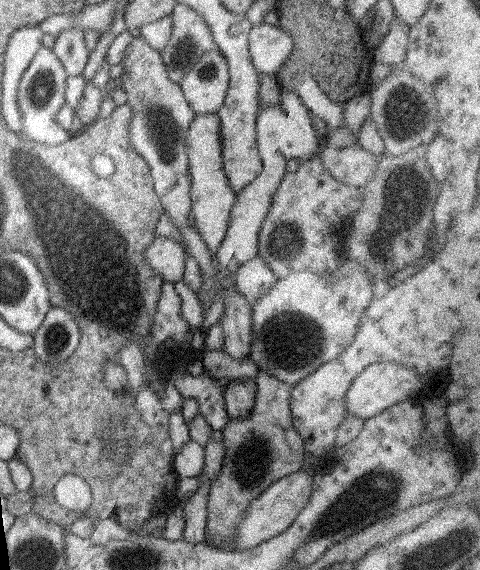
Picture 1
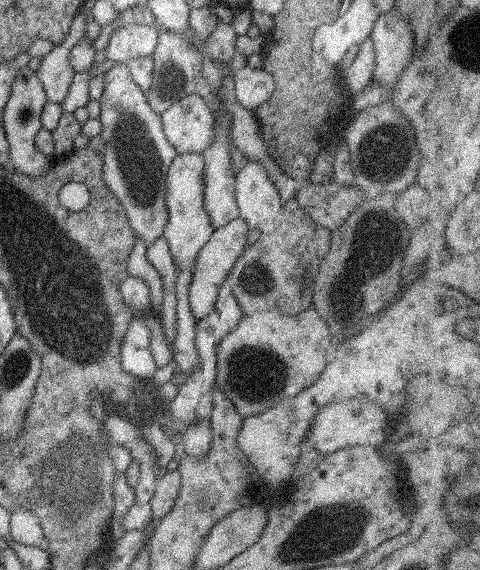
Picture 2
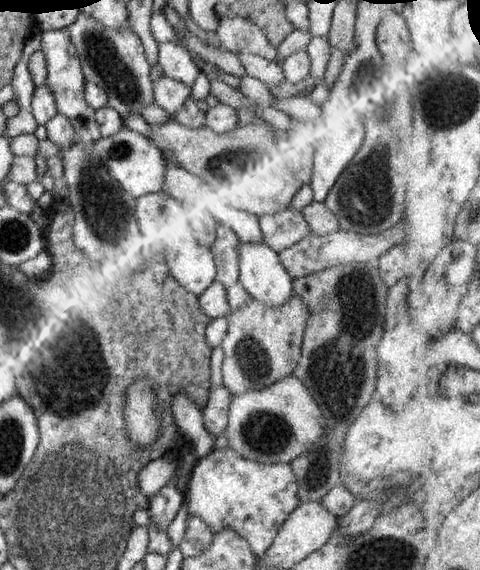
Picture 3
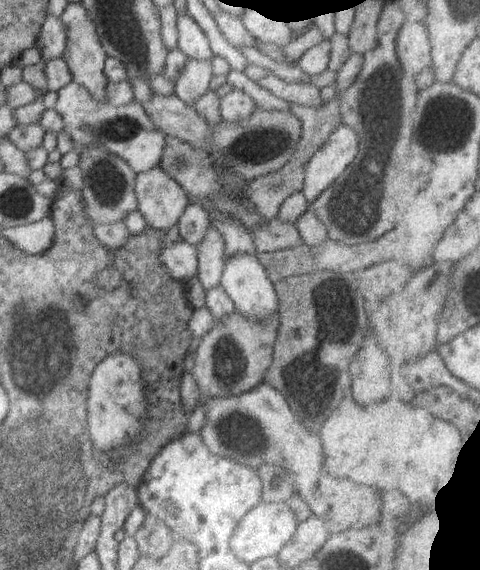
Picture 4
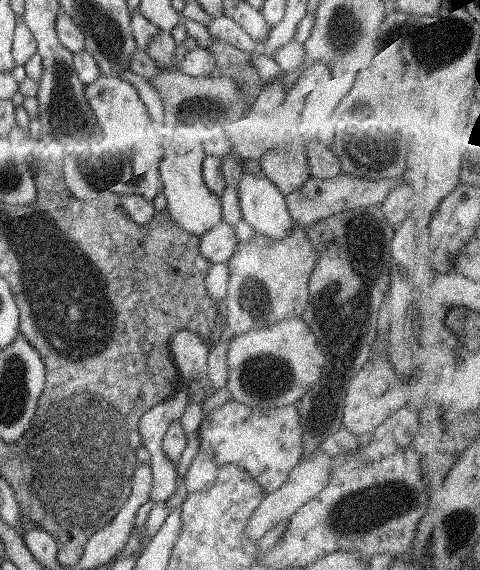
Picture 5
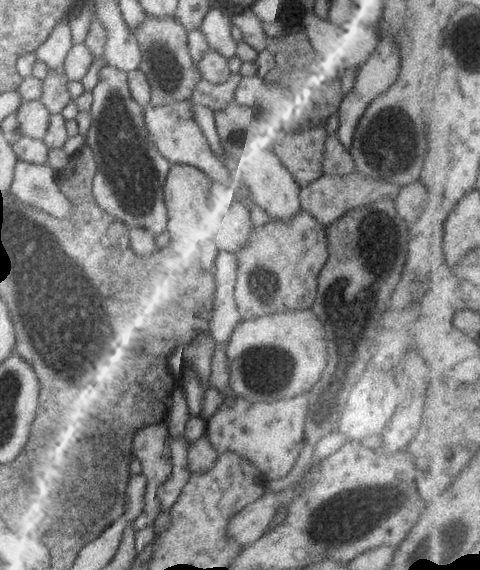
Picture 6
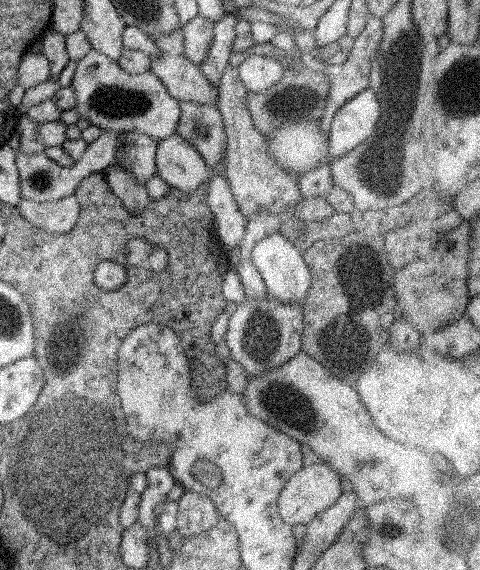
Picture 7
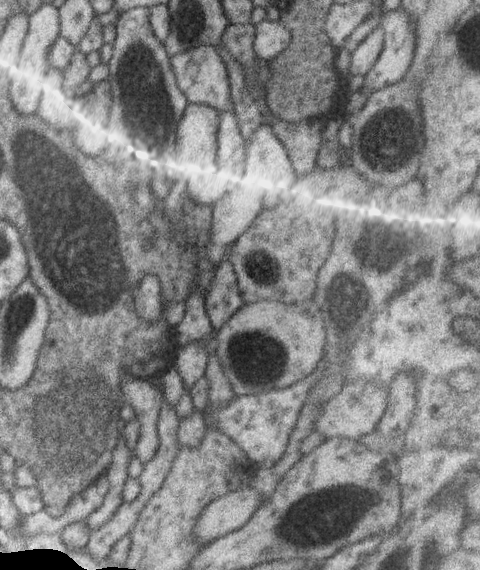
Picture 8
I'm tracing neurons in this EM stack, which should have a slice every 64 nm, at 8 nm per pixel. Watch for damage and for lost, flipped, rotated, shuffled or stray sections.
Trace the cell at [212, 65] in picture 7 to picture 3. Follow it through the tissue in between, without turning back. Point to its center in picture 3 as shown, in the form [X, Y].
[171, 94]

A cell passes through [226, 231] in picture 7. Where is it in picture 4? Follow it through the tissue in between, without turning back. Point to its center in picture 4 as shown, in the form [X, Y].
[193, 227]

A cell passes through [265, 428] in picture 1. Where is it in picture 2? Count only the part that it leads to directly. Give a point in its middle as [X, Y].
[212, 487]

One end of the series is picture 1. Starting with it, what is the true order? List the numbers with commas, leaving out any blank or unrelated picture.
1, 2, 8, 6, 5, 3, 4, 7

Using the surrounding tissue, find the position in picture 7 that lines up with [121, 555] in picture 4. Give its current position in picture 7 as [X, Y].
[163, 524]

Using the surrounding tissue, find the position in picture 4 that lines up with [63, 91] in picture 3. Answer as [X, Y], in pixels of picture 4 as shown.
[81, 61]

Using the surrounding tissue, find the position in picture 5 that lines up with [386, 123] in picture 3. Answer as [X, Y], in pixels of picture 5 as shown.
[375, 68]

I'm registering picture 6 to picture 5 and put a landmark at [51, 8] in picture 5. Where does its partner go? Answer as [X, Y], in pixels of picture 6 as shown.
[107, 27]

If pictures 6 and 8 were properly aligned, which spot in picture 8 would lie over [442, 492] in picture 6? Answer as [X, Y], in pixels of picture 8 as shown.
[428, 496]

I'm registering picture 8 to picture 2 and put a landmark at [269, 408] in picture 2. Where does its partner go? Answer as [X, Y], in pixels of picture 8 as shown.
[263, 393]

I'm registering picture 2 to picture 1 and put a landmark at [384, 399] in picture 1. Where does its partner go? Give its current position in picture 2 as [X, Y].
[341, 440]

